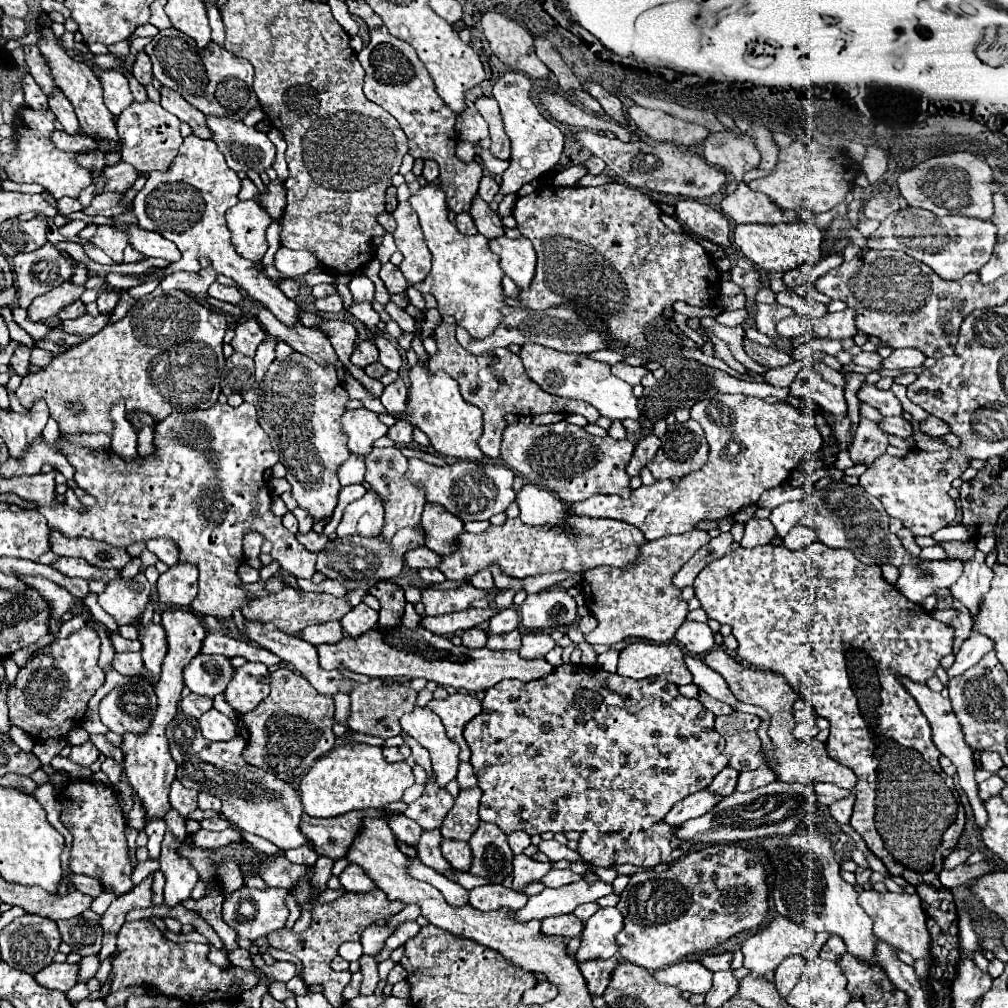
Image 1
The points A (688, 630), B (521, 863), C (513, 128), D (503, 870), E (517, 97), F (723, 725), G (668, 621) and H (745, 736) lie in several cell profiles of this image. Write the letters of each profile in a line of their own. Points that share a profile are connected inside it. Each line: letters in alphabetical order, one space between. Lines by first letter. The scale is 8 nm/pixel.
A
B
C E
D
F H
G

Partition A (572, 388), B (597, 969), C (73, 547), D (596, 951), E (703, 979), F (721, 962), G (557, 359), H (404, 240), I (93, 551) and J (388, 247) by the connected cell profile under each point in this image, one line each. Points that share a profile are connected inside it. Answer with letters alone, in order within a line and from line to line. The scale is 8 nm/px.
A G
B
C I
D
E
F
H
J

